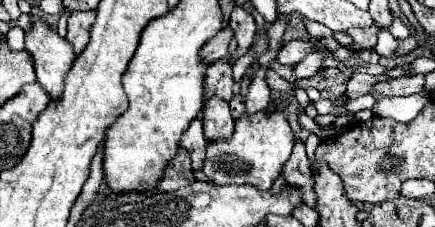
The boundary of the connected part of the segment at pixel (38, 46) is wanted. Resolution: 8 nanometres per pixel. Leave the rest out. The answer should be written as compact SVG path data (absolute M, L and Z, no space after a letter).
M33 17L33 29L25 33L25 49L33 55L37 81L49 93L51 101L57 101L63 93L65 77L77 57L71 43L59 37L47 23Z

